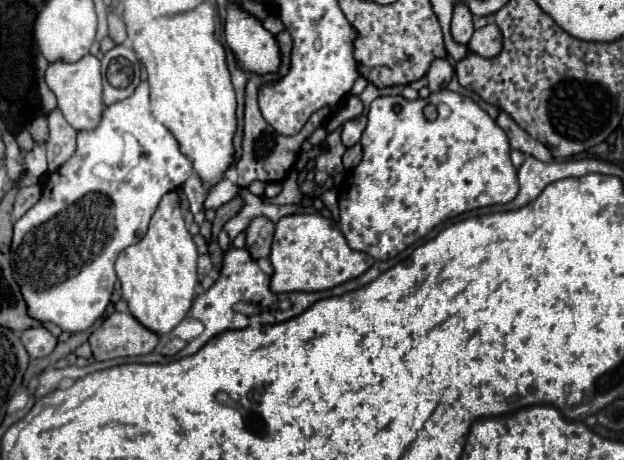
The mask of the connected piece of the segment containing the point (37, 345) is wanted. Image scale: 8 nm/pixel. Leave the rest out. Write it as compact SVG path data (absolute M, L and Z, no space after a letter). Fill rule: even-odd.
M32 328L22 332L22 344L26 346L30 358L46 358L56 348L56 338L46 328Z

